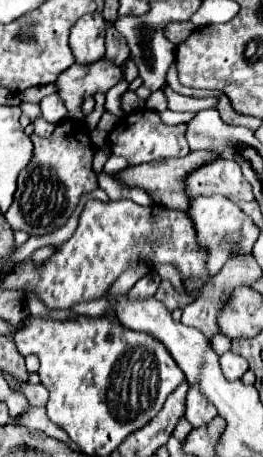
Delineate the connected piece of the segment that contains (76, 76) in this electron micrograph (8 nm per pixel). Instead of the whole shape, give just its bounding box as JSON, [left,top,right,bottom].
[53,60,119,120]

